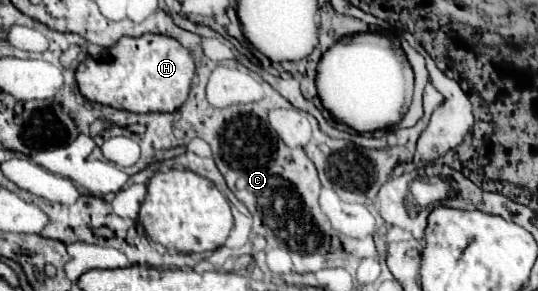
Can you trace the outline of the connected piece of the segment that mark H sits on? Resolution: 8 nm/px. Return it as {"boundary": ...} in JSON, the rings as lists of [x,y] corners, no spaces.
{"boundary":[[[160,33],[122,37],[116,45],[94,57],[86,57],[76,69],[80,93],[100,105],[132,113],[172,113],[180,109],[190,93],[194,59],[176,39]]]}

